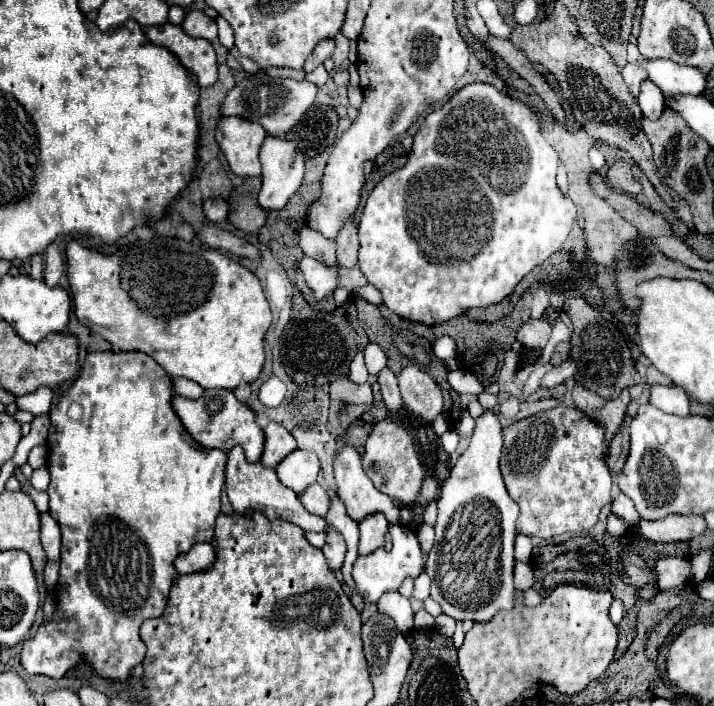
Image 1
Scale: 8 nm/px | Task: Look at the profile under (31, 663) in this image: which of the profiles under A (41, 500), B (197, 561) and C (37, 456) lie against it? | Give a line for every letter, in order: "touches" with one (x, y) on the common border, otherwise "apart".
A: touches (49, 500)
B: touches (186, 552)
C: touches (47, 454)

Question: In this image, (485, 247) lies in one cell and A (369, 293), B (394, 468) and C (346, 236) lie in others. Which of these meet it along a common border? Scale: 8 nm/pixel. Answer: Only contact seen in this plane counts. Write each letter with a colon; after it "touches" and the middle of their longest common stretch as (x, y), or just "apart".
A: touches (377, 290)
B: apart
C: touches (358, 243)

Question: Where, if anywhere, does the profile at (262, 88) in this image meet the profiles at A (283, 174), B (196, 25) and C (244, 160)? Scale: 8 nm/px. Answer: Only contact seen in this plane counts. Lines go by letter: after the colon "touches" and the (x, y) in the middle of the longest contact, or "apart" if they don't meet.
A: touches (275, 136)
B: apart
C: touches (247, 120)

